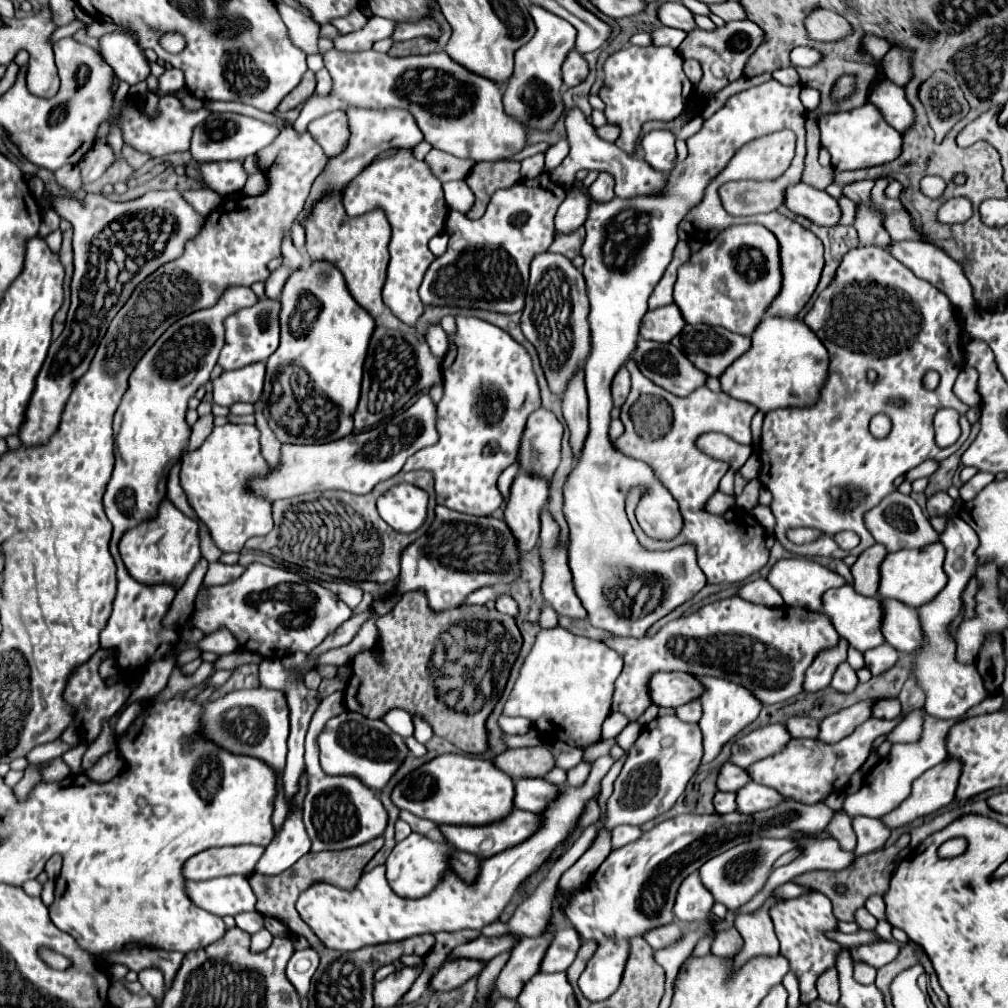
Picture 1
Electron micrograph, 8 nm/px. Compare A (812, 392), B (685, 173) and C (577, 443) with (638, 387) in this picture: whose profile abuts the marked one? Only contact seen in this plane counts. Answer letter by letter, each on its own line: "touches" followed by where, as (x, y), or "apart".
A: touches (740, 400)
B: touches (658, 478)
C: apart

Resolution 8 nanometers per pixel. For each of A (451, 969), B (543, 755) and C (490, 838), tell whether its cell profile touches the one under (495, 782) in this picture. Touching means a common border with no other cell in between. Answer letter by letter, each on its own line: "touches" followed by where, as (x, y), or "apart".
A: apart
B: touches (501, 771)
C: touches (477, 824)

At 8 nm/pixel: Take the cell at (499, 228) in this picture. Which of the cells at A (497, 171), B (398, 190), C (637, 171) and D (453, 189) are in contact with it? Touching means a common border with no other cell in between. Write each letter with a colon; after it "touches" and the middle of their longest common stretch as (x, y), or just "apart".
A: touches (490, 199)
B: touches (421, 282)
C: touches (558, 166)
D: touches (459, 212)

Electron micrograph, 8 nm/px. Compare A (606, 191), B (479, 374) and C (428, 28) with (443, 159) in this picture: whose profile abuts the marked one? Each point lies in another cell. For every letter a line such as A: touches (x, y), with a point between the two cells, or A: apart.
A: apart
B: apart
C: apart

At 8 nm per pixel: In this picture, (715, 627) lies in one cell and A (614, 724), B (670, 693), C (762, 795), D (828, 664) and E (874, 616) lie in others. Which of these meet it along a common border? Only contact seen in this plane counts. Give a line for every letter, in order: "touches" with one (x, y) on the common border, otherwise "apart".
A: touches (623, 713)
B: touches (663, 671)
C: apart
D: touches (813, 660)
E: touches (830, 622)

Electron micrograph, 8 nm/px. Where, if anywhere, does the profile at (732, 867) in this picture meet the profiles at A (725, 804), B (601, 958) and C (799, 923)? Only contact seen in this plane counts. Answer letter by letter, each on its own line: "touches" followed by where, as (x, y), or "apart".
A: apart
B: touches (744, 843)
C: apart

